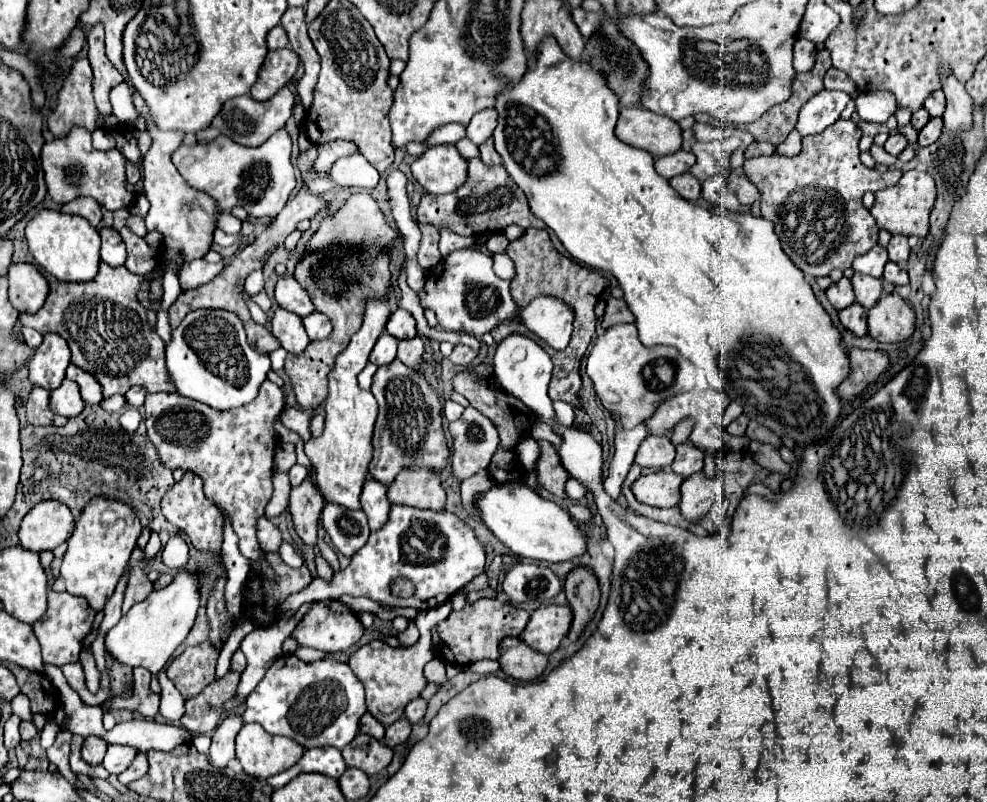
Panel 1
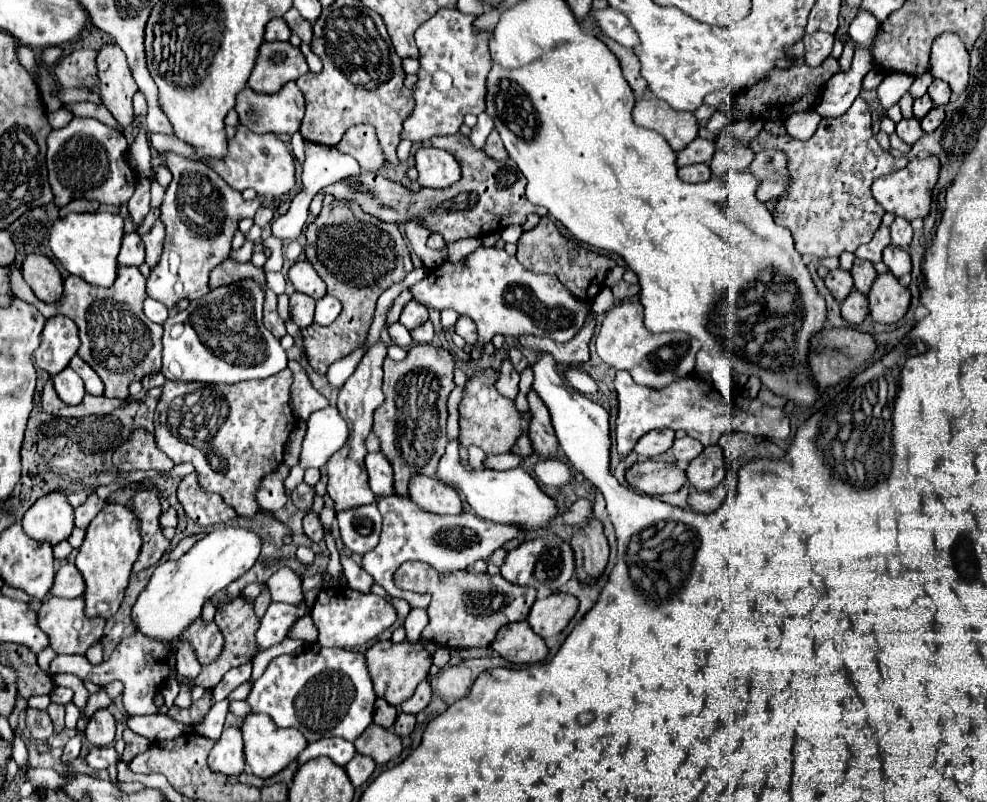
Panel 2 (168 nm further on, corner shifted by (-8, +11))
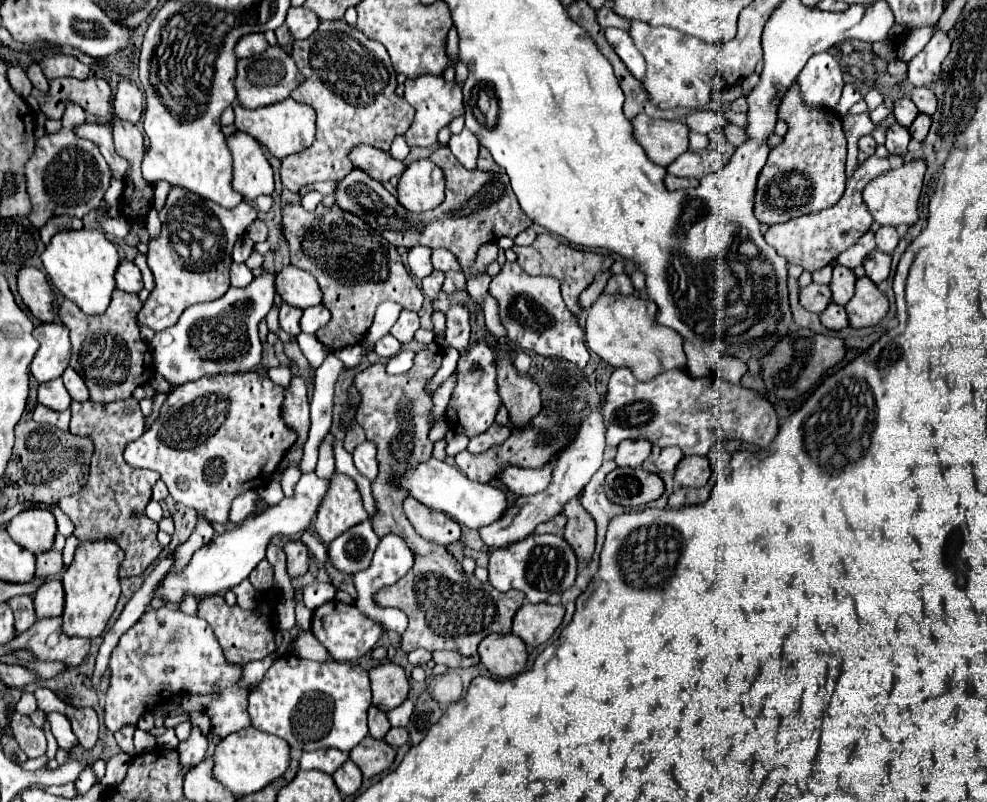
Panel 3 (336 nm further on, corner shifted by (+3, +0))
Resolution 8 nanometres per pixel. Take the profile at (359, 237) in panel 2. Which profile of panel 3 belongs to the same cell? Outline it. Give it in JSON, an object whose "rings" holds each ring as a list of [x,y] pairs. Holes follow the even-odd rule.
{"rings":[[[300,202],[284,204],[282,226],[290,246],[292,266],[308,270],[318,280],[324,294],[322,304],[332,314],[330,322],[320,328],[316,336],[330,350],[340,350],[344,346],[358,344],[366,336],[380,302],[392,300],[406,310],[418,312],[422,308],[424,294],[406,272],[398,250],[390,242],[384,242],[380,234],[350,212],[346,212],[346,218],[338,214],[334,222],[326,222],[324,216],[330,212],[338,214],[334,208],[326,208],[324,204],[318,204],[312,212],[304,210]]]}

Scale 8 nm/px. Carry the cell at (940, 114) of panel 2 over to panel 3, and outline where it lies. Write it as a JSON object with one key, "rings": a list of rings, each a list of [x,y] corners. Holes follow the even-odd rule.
{"rings":[[[918,114],[918,118],[916,118],[916,120],[912,122],[912,126],[910,126],[912,138],[916,138],[918,142],[922,142],[922,140],[926,138],[928,130],[930,130],[930,124],[932,124],[932,120],[930,120],[928,114]]]}

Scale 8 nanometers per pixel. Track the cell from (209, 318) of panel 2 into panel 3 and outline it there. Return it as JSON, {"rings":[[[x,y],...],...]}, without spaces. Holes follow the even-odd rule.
{"rings":[[[266,272],[254,278],[248,288],[230,288],[222,298],[190,306],[180,316],[176,326],[154,334],[150,340],[152,358],[156,370],[172,384],[182,386],[186,382],[198,380],[202,376],[216,374],[240,374],[256,370],[260,366],[262,344],[258,338],[258,322],[266,318],[274,300],[274,274]]]}

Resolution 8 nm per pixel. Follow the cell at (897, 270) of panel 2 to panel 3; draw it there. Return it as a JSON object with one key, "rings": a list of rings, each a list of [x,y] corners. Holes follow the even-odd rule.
{"rings":[[[872,250],[866,260],[864,260],[864,270],[866,270],[866,276],[874,282],[874,284],[880,284],[888,278],[890,274],[890,256],[880,252],[880,250]]]}

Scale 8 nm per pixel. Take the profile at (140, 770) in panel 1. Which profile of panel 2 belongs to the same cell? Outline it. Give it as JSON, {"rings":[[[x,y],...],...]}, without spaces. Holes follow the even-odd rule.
{"rings":[[[125,729],[125,731],[123,731],[123,739],[125,739],[127,747],[125,747],[125,751],[123,751],[121,761],[125,761],[125,763],[131,763],[131,759],[133,759],[135,755],[143,753],[143,751],[145,751],[145,749],[151,745],[147,739],[143,739],[141,735],[133,733],[131,729]]]}

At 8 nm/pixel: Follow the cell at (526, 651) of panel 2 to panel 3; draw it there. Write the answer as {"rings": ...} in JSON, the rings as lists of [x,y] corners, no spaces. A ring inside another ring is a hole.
{"rings":[[[490,634],[478,646],[480,660],[490,674],[508,678],[520,674],[526,666],[526,646],[514,634]]]}

